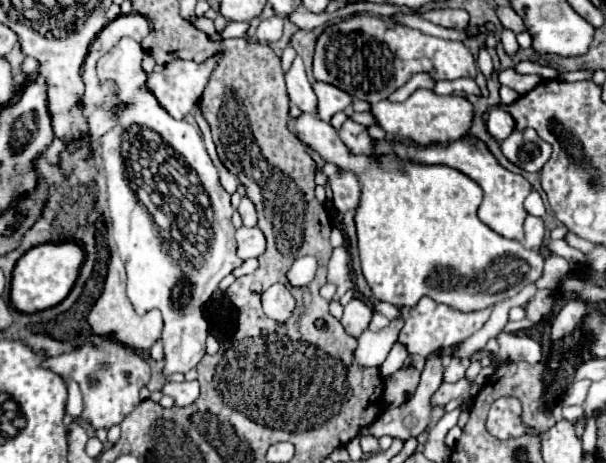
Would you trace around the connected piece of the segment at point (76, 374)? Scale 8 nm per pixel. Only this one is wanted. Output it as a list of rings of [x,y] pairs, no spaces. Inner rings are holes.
[[[103,337],[101,345],[85,345],[83,349],[77,349],[73,353],[49,357],[41,365],[45,365],[45,369],[51,369],[53,373],[67,375],[73,381],[77,381],[77,385],[83,393],[81,417],[87,423],[91,423],[91,427],[95,431],[97,429],[109,429],[109,427],[121,423],[141,403],[139,391],[151,379],[149,363],[143,361],[133,349],[119,345],[109,337]],[[91,379],[97,379],[97,385],[91,385],[89,383]]]

